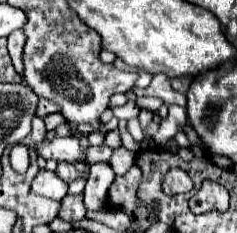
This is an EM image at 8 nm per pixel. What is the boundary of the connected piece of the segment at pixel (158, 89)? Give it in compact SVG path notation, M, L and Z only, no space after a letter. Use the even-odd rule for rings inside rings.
M164 74L154 76L152 82L150 82L150 86L146 86L146 88L136 88L136 86L134 86L132 92L134 92L136 96L156 96L156 98L160 98L160 100L166 102L166 104L186 106L186 96L180 94L180 92L176 92L176 90L170 86L170 80L168 80Z

